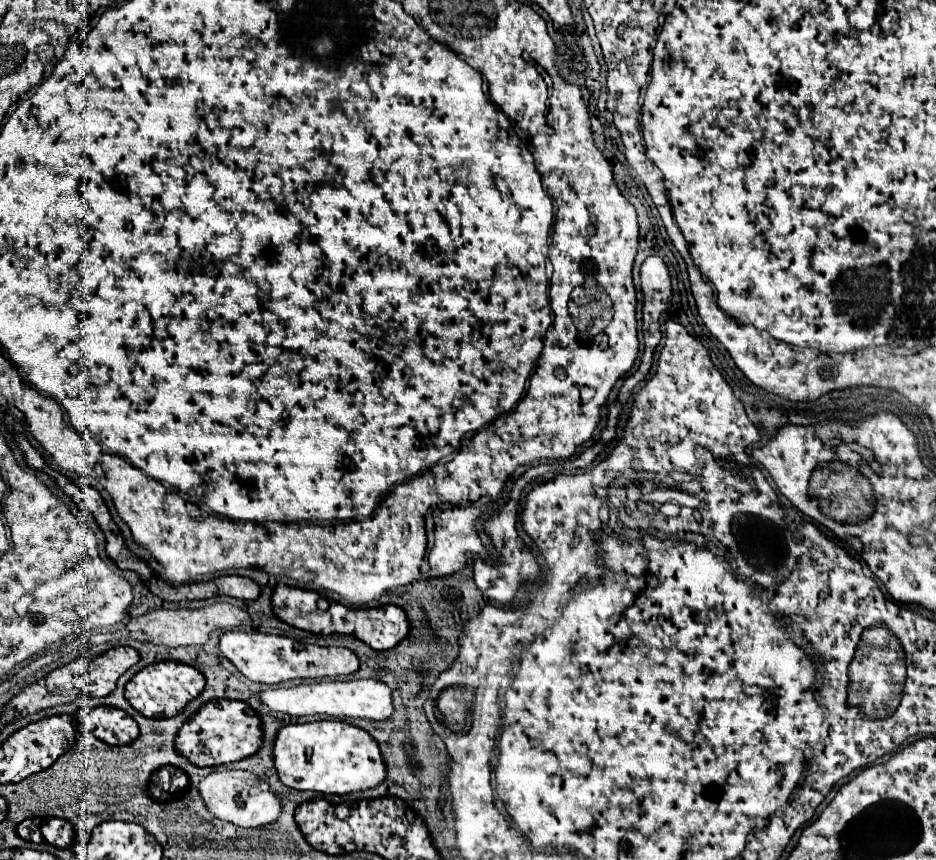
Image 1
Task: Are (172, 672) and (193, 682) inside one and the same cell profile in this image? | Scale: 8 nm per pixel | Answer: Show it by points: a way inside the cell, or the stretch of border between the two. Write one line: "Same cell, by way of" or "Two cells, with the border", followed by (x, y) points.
Same cell, by way of (185, 671), (197, 679)

